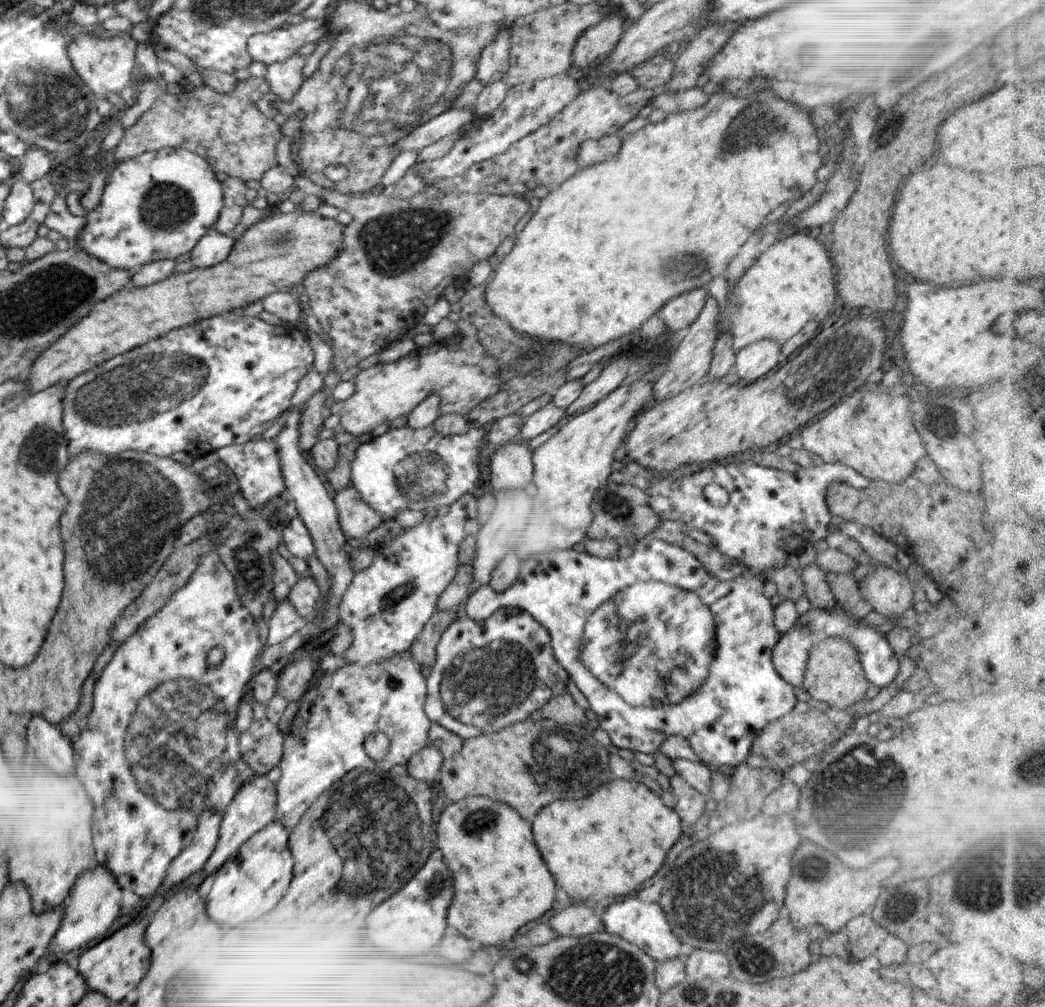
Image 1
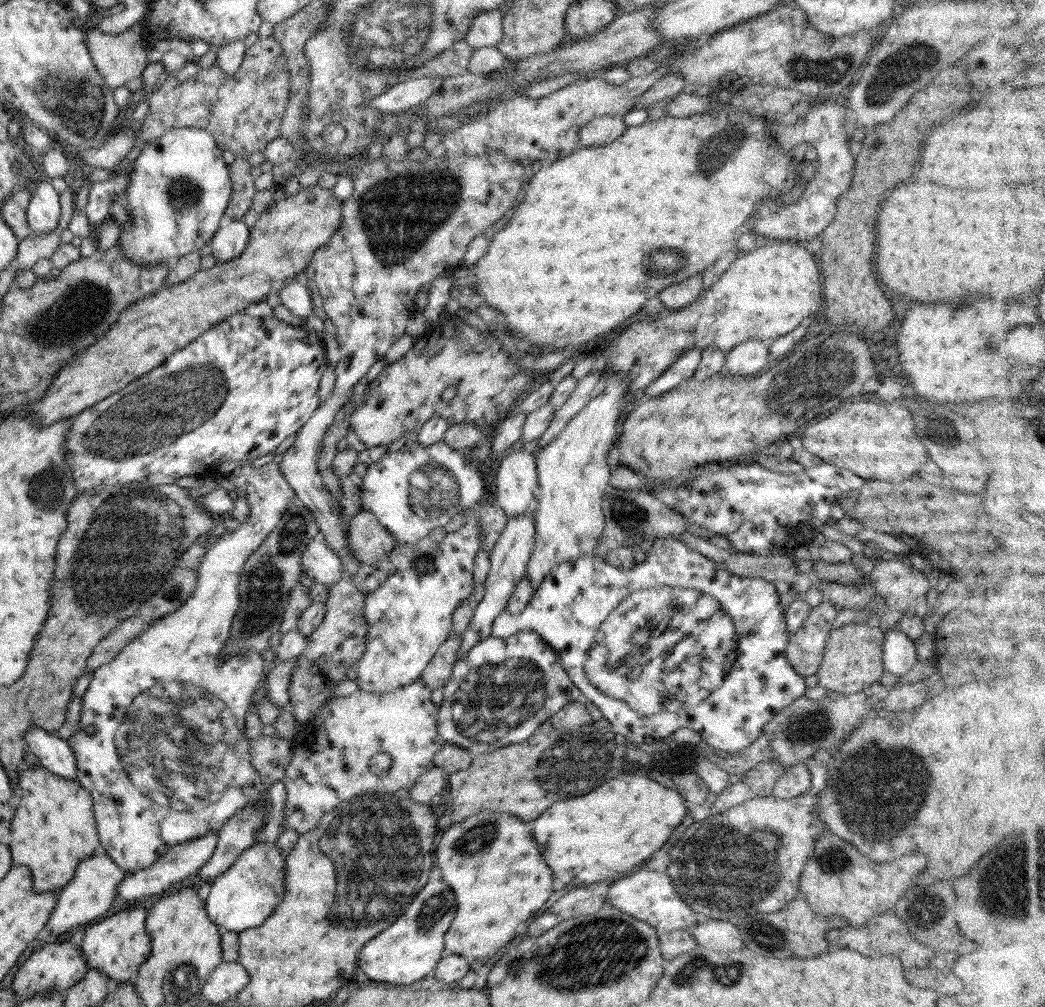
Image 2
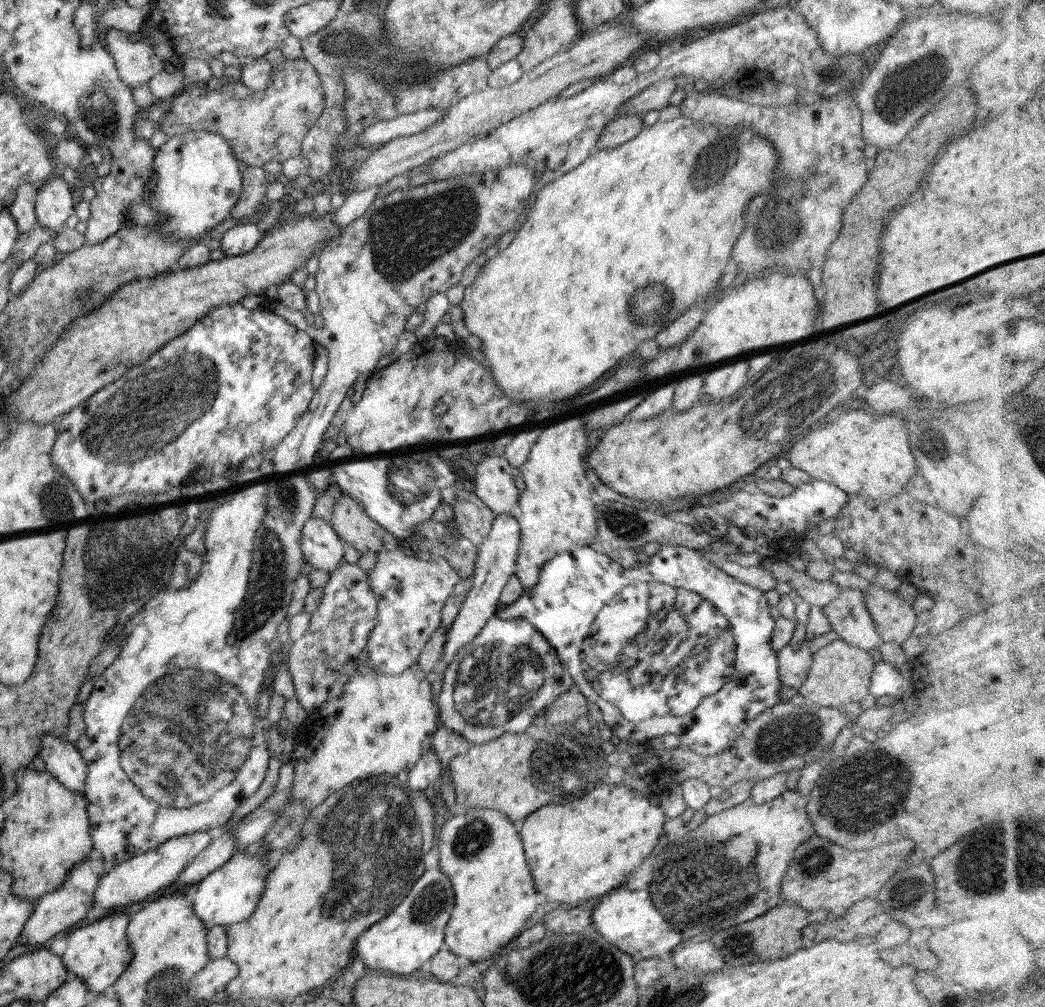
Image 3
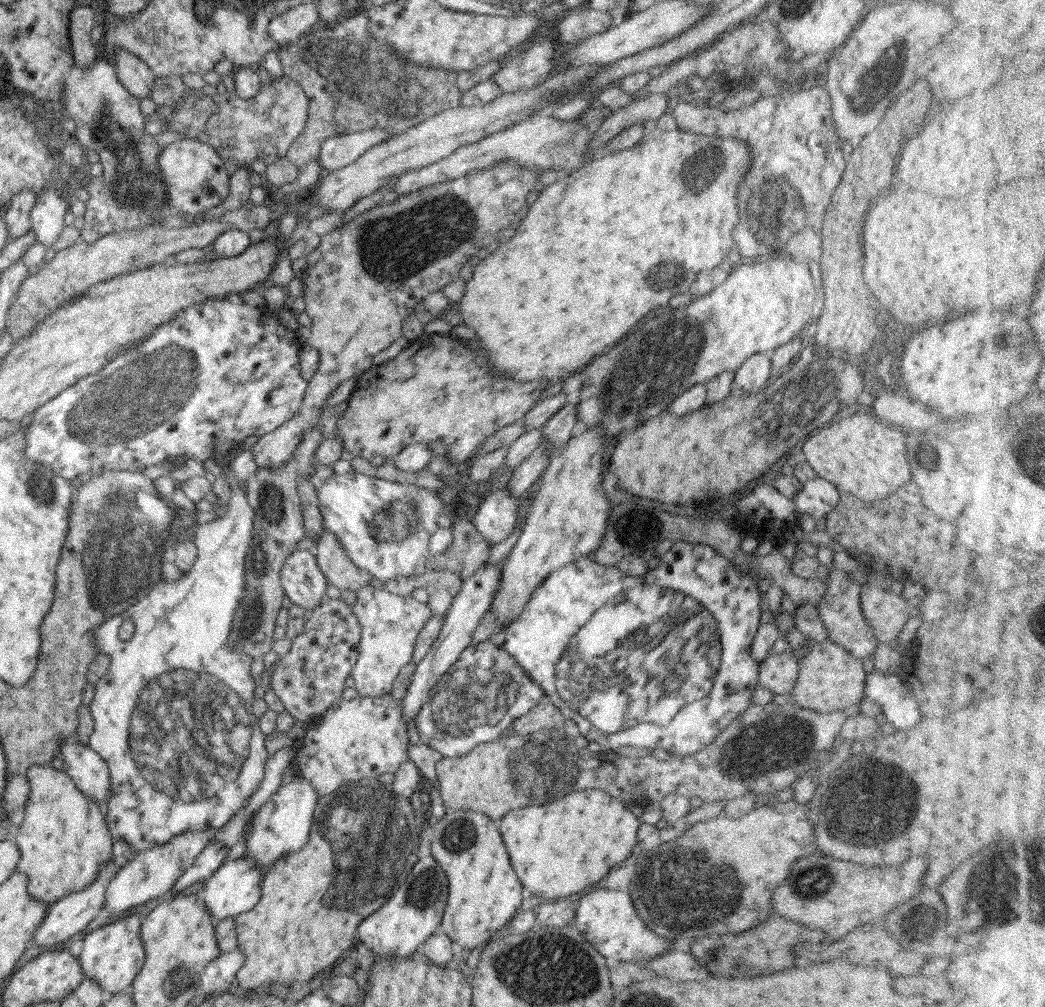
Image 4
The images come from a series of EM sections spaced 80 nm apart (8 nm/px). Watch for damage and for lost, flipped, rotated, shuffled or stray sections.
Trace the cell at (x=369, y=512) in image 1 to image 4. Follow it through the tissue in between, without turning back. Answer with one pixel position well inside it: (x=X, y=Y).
(x=330, y=554)

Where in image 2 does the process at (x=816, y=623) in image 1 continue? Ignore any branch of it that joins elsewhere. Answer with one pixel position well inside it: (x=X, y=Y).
(x=899, y=652)

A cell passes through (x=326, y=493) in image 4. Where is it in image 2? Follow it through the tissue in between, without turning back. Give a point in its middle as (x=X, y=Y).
(x=411, y=491)

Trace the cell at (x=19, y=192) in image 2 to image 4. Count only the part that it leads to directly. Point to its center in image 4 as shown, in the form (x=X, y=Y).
(x=17, y=216)

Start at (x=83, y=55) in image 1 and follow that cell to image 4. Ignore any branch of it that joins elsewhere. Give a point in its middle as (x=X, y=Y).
(x=133, y=73)

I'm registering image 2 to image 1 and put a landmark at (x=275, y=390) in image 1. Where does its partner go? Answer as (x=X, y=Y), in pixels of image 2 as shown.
(x=295, y=403)

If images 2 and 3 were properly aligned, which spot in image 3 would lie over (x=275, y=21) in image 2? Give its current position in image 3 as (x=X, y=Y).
(x=301, y=35)

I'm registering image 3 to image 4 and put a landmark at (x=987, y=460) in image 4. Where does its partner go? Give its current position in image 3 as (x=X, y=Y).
(x=994, y=451)

